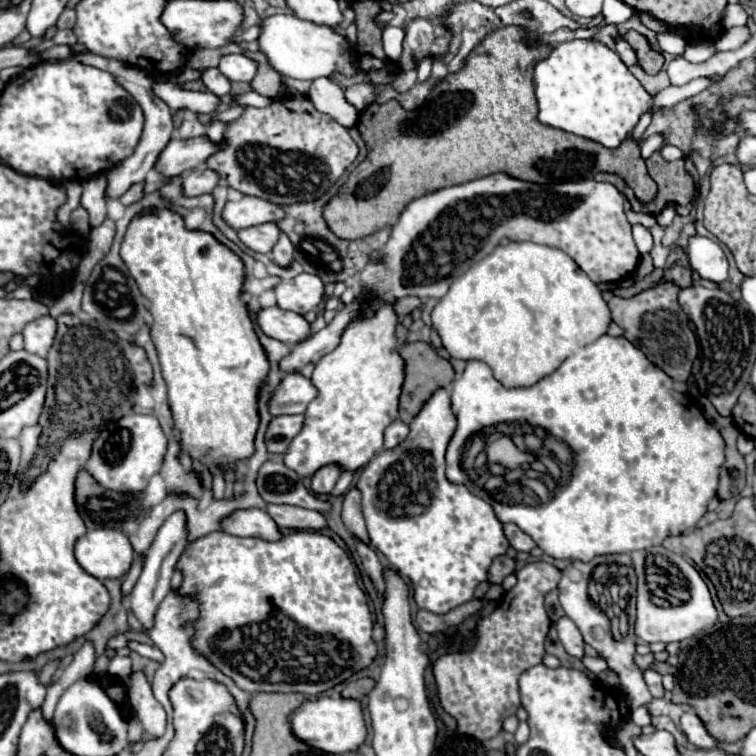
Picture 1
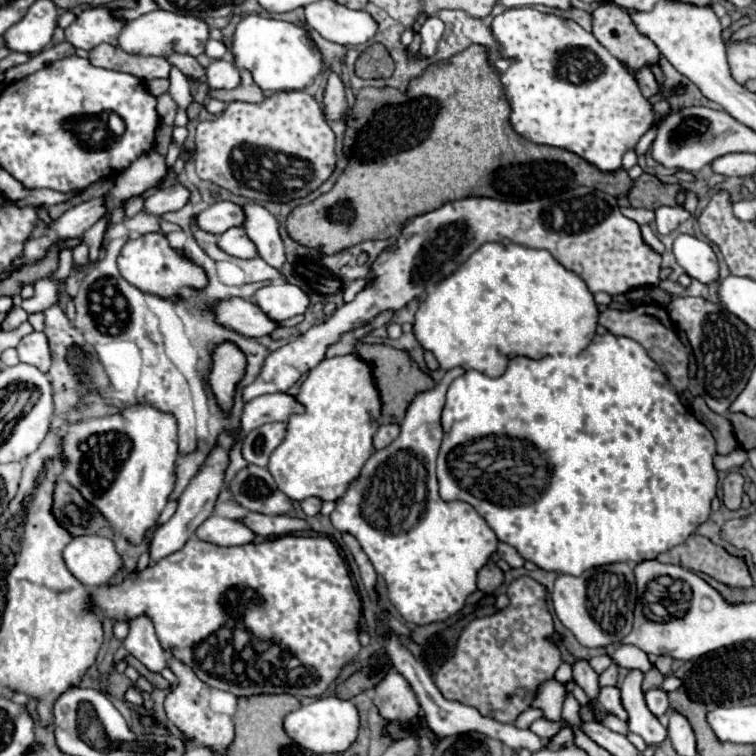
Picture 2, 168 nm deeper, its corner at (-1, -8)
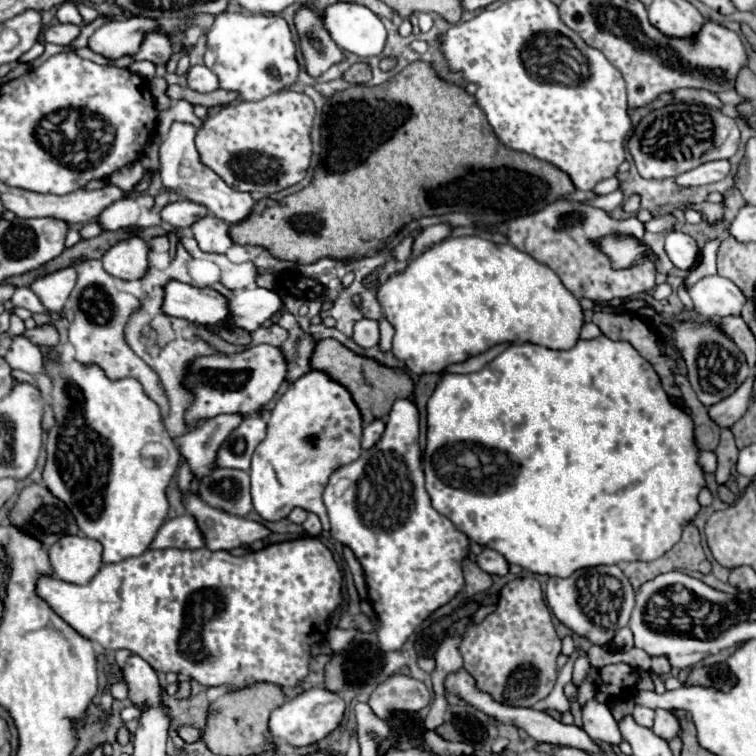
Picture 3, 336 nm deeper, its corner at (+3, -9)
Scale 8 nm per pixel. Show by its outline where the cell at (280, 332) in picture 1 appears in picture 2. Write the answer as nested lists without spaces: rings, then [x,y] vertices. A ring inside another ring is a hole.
[[[239,297],[219,303],[217,321],[247,337],[267,337],[279,327],[279,323],[269,319],[255,303]]]

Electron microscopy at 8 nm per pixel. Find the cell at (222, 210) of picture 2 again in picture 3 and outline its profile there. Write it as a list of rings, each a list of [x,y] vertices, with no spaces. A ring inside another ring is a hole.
[[[187,200],[167,204],[159,212],[161,220],[173,228],[189,228],[189,224],[193,224],[193,220],[197,220],[197,216],[205,216],[205,214],[207,214],[205,208],[201,208],[199,204],[189,204]]]

